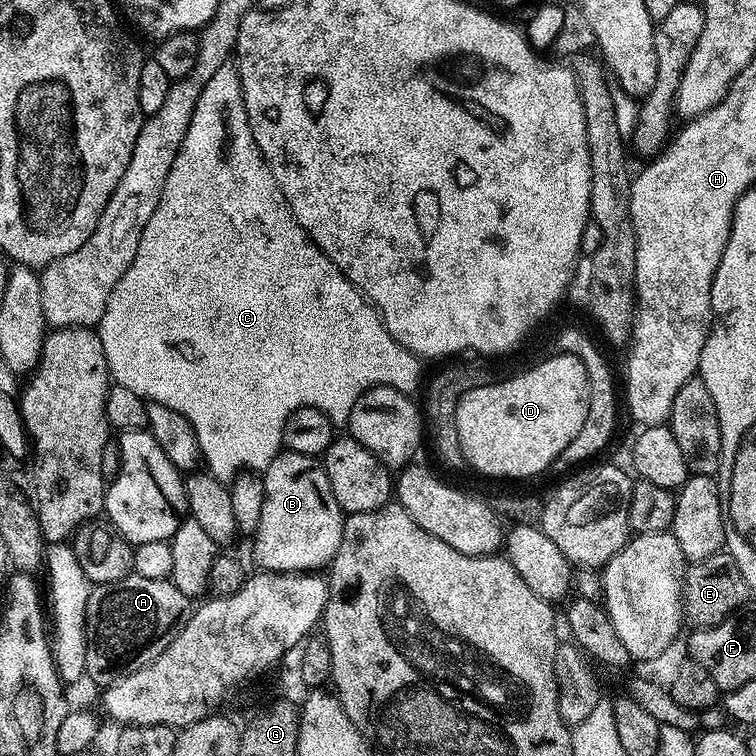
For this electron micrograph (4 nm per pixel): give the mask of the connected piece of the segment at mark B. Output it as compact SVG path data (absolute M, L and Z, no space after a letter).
M284 450L263 469L262 479L264 501L256 531L251 537L252 556L260 563L259 567L266 572L312 574L320 570L320 567L323 569L331 565L334 554L342 542L346 516L341 512L338 502L334 502L334 494L330 494L330 482L324 473L323 463L315 456Z

